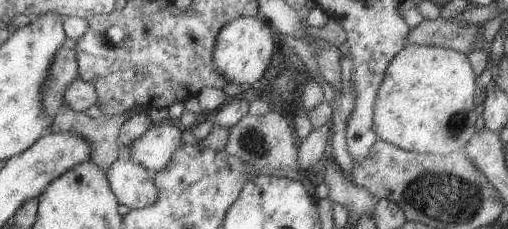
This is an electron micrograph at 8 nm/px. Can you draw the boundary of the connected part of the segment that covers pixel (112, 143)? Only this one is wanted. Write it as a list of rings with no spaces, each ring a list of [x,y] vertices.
[[[62,103],[51,118],[49,131],[68,131],[80,135],[88,143],[90,162],[106,172],[120,157],[116,137],[122,123],[128,121],[130,116],[131,114],[126,112],[114,117],[101,114],[98,119],[92,119],[83,113],[75,113],[66,103]]]

